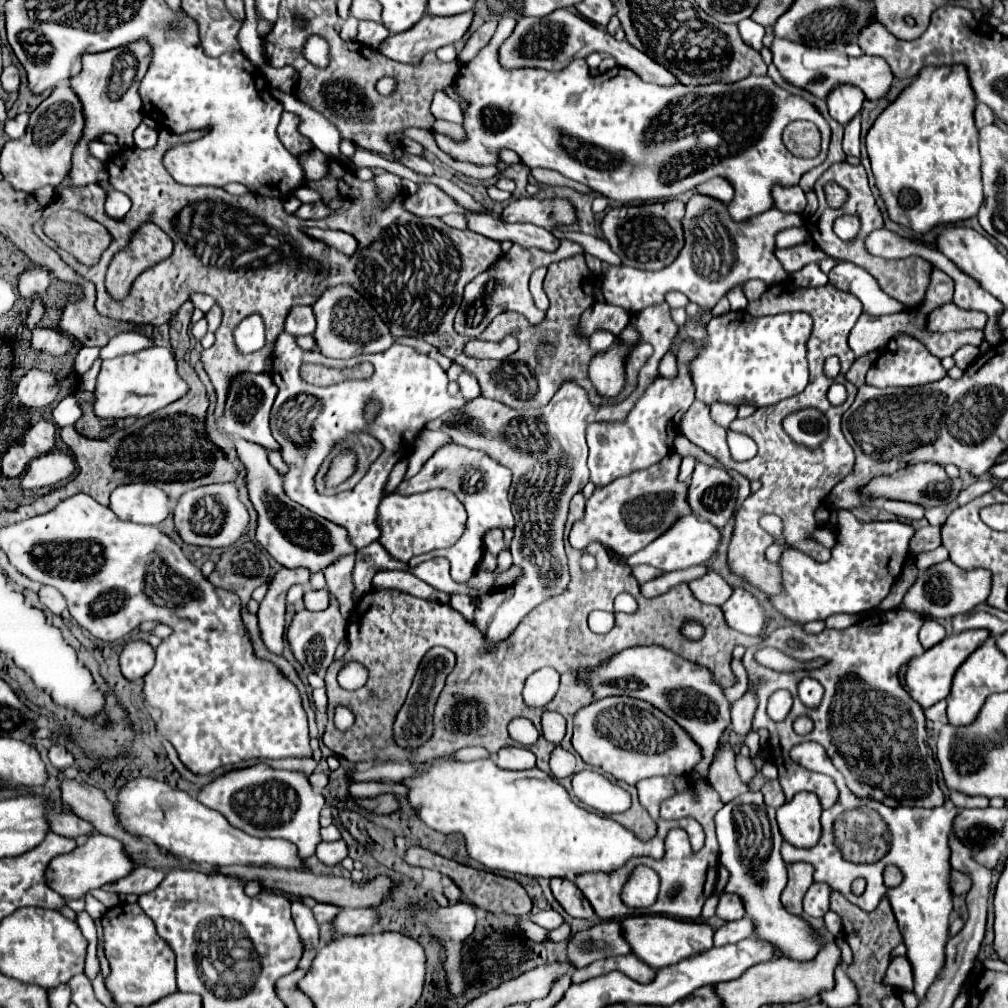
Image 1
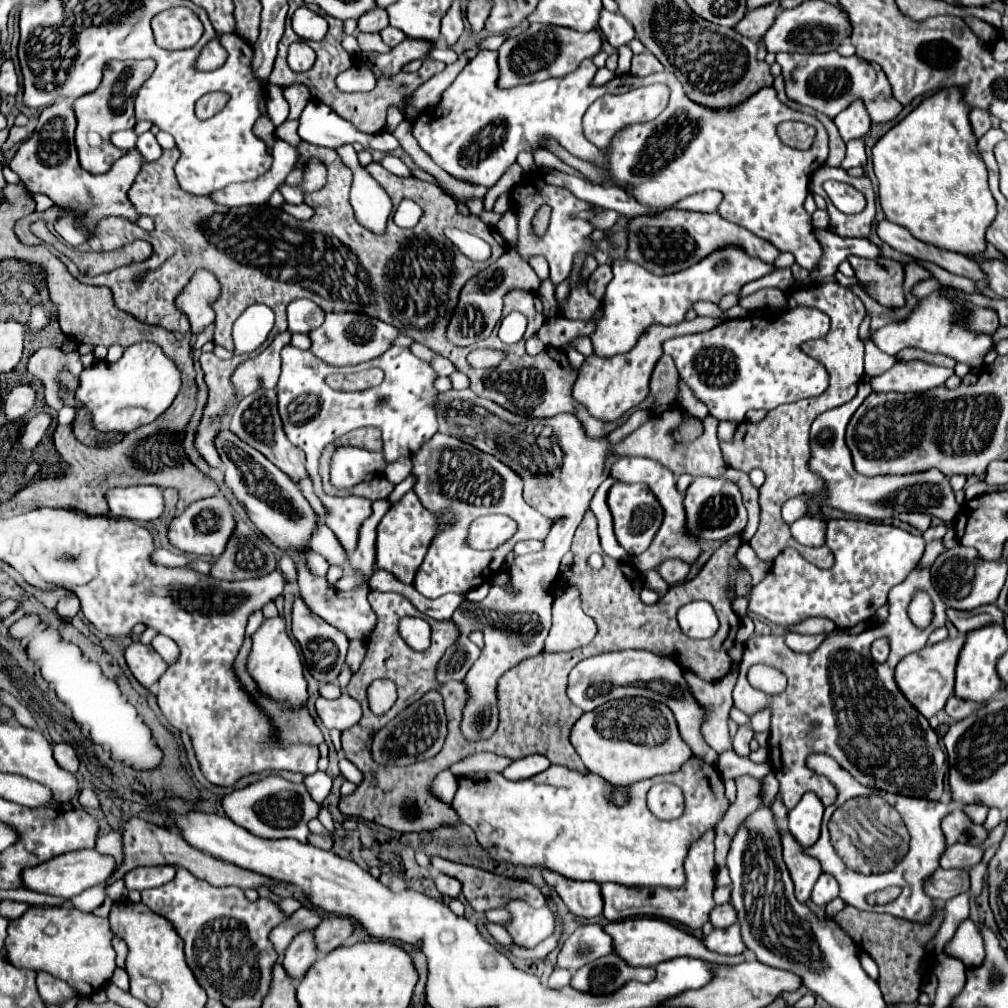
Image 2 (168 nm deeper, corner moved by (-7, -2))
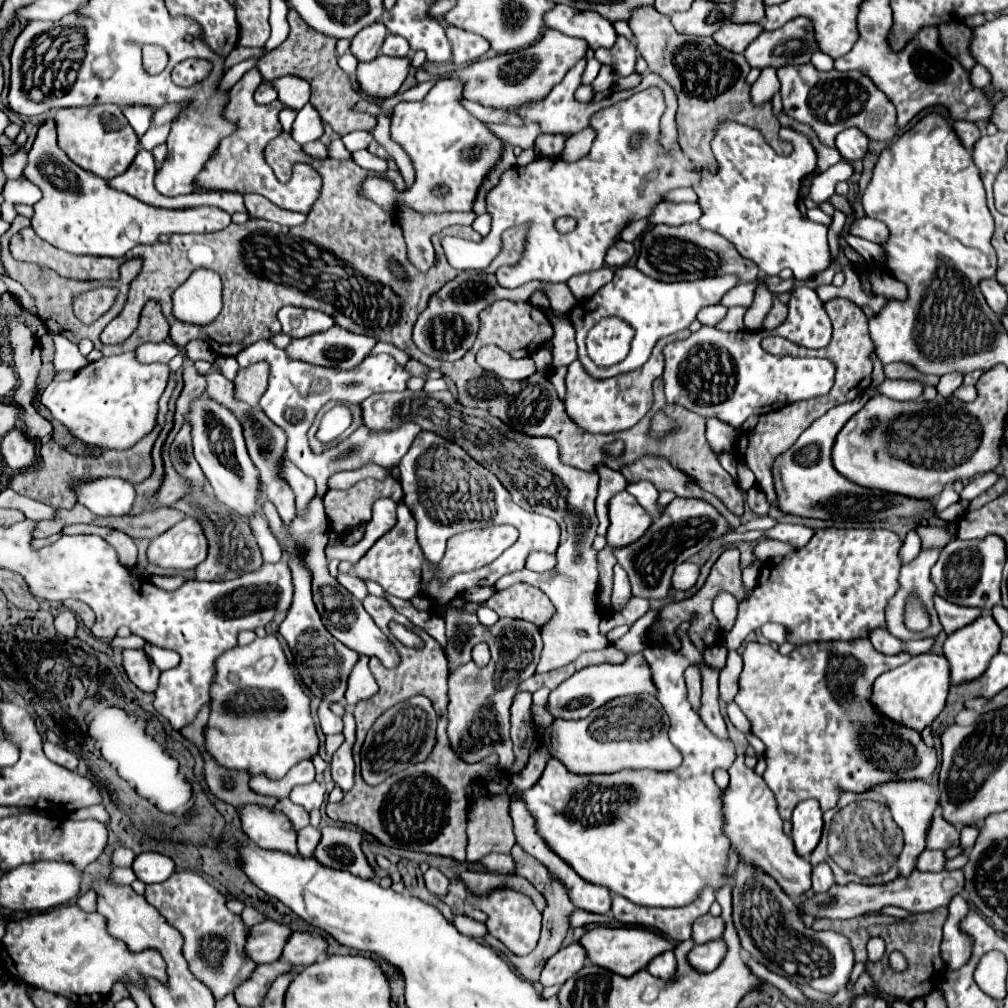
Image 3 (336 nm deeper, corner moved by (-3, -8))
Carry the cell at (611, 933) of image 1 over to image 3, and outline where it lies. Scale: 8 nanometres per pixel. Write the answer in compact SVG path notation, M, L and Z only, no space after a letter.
M573 942L565 948L561 948L555 956L551 956L541 972L539 982L543 986L553 986L553 984L563 984L569 980L573 974L577 974L583 966L587 964L587 954L585 948L581 948L579 942Z

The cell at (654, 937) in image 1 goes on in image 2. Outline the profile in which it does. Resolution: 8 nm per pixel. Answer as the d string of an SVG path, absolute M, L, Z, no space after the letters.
M644 916L629 918L625 922L609 922L603 926L603 930L613 938L613 952L619 958L623 958L625 962L629 962L629 966L657 966L659 962L671 960L677 956L693 956L693 958L726 965L737 965L745 961L744 954L728 956L709 952L705 948L703 940L699 940L659 918Z

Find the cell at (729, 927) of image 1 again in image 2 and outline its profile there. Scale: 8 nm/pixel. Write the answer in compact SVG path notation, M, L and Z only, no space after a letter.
M733 924L725 930L713 930L705 940L705 946L717 954L741 954L745 950L745 944L741 940L739 924Z

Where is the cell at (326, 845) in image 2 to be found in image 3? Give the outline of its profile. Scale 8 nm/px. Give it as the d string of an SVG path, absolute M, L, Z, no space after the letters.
M307 826L305 830L297 832L297 848L299 848L299 854L305 858L315 854L315 848L319 842L321 842L321 832L313 826Z

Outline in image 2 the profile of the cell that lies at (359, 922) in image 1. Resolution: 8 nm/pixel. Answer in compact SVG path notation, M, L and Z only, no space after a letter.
M325 916L321 918L321 924L313 930L315 948L319 950L319 954L329 954L331 950L339 948L351 934L353 934L353 924L349 918Z

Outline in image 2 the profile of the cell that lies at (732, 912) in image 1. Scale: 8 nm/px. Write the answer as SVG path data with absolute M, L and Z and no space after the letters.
M731 904L715 906L709 914L709 922L713 924L713 928L729 928L731 924L737 922L737 912Z

